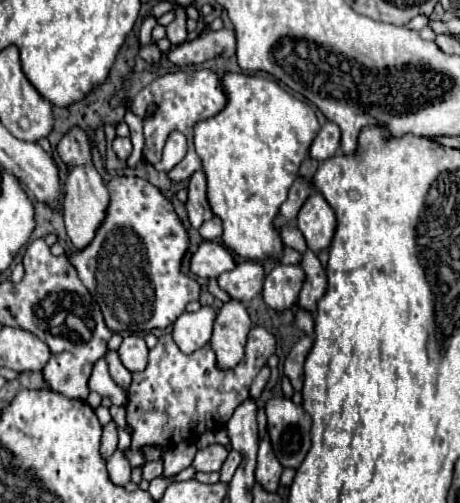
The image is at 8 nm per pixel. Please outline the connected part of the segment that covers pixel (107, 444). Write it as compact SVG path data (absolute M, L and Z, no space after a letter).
M110 422L104 426L104 434L102 434L102 442L100 442L100 456L104 460L110 460L110 456L114 454L118 446L118 434L116 434L116 424Z

